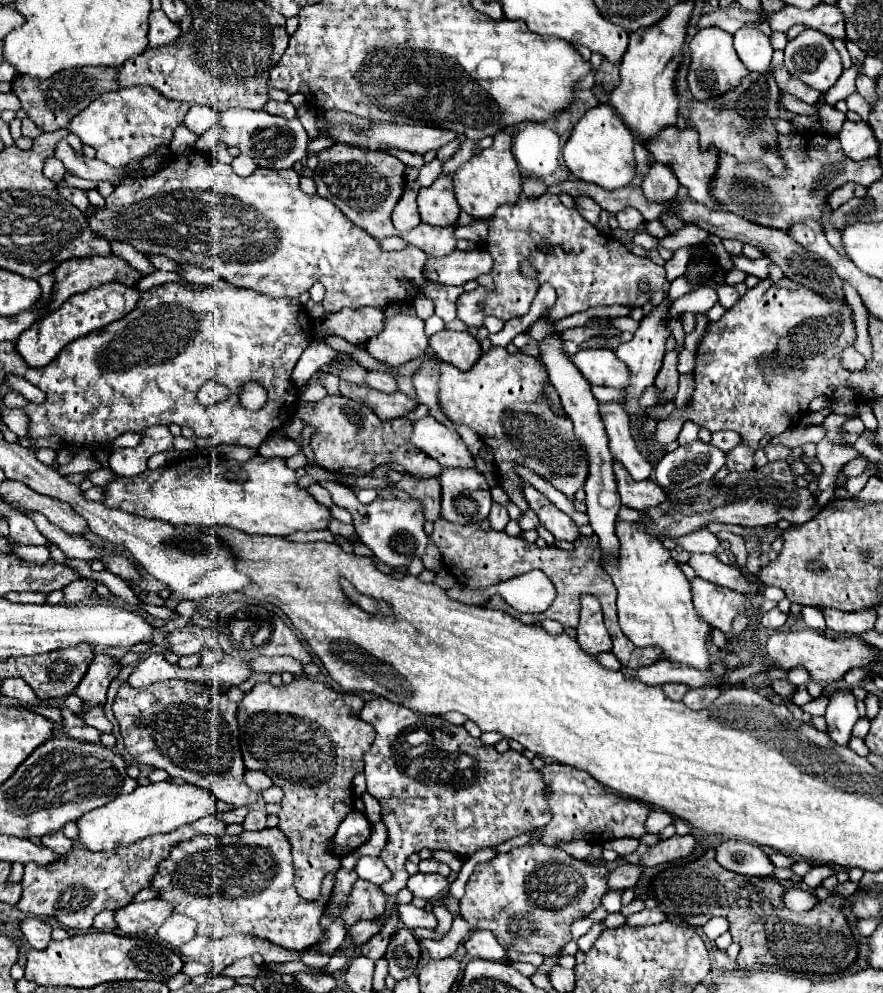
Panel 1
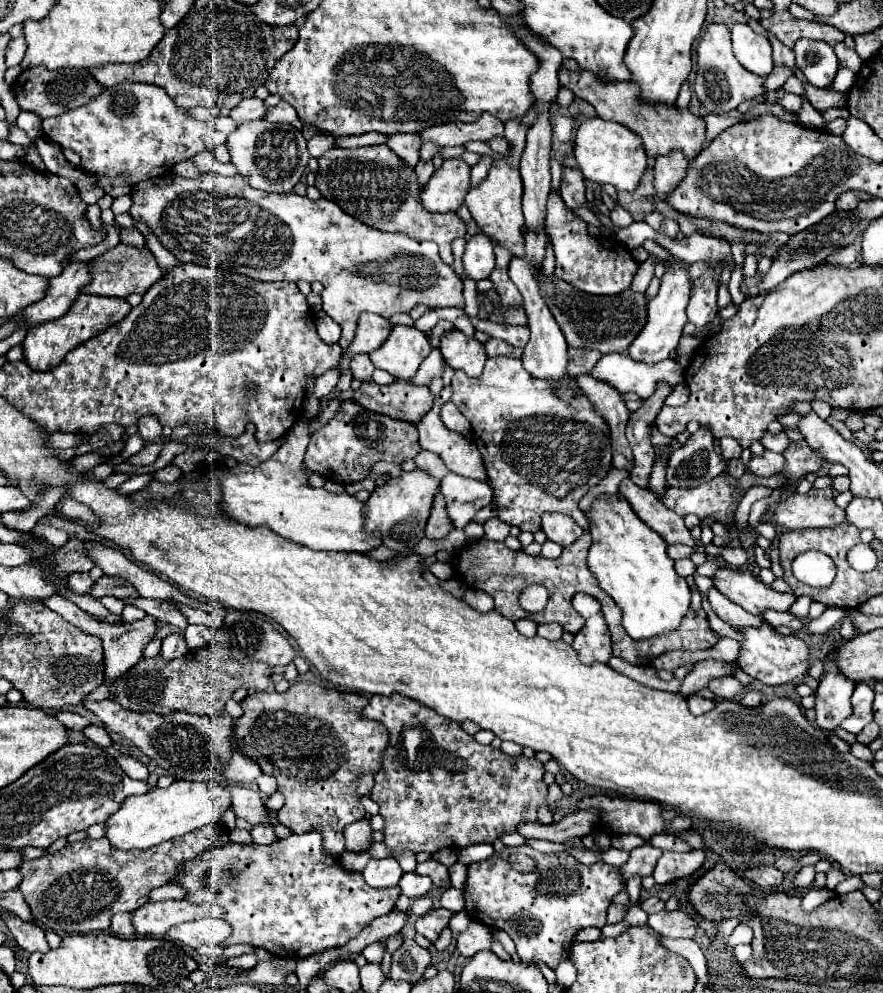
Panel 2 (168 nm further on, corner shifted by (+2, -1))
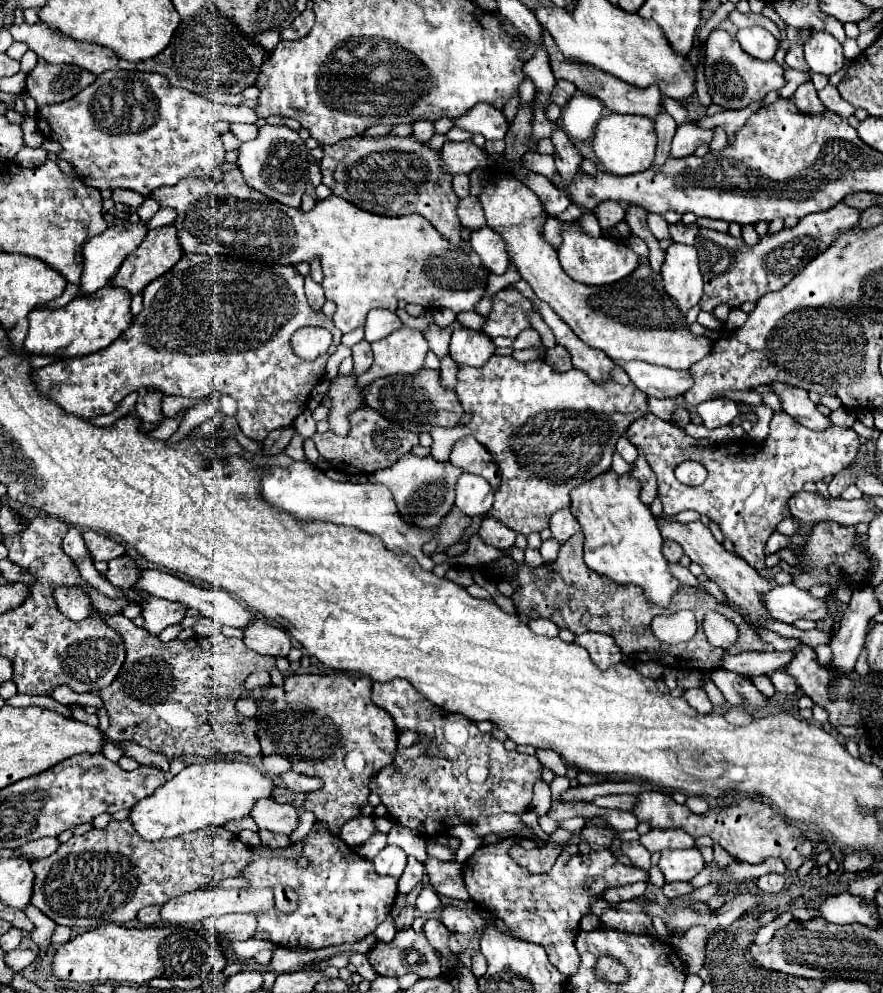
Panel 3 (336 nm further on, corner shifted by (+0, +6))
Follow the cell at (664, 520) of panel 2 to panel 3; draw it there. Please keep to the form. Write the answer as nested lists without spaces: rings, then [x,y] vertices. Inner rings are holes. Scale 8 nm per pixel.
[[[662,514],[658,518],[658,528],[660,528],[660,532],[662,532],[664,538],[678,542],[684,548],[684,552],[690,556],[690,560],[702,566],[704,574],[712,582],[716,582],[722,588],[722,592],[728,596],[730,604],[740,606],[740,608],[744,608],[744,610],[750,612],[754,628],[758,628],[758,624],[756,624],[758,618],[770,618],[768,612],[762,606],[762,594],[768,592],[772,588],[772,584],[764,576],[760,576],[748,562],[744,562],[740,556],[736,556],[734,552],[728,552],[720,542],[716,542],[714,536],[712,536],[712,532],[700,520],[690,522],[690,524],[680,524],[680,522],[668,520],[668,516]]]

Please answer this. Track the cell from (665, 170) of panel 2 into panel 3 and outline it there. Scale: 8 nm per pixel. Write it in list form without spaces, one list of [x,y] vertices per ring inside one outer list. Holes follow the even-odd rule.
[[[682,124],[682,126],[678,126],[678,130],[674,134],[674,140],[670,146],[670,156],[686,158],[686,156],[694,154],[694,150],[702,142],[710,142],[710,140],[712,140],[712,130],[704,130],[694,124]]]

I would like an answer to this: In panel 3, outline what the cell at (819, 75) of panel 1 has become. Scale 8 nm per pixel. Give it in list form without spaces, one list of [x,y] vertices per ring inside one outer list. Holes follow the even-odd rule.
[[[812,32],[804,44],[804,56],[812,72],[830,76],[842,68],[844,54],[838,40],[828,32]]]

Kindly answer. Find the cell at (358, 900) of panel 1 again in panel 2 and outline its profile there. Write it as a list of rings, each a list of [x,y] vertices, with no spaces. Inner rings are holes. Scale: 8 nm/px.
[[[318,831],[290,835],[288,839],[278,839],[268,847],[242,847],[232,843],[222,849],[210,849],[202,857],[198,857],[198,861],[182,865],[182,877],[178,877],[178,883],[188,891],[186,899],[194,903],[214,901],[222,905],[222,909],[226,909],[224,921],[232,925],[232,935],[226,939],[224,947],[232,943],[248,943],[254,947],[262,947],[282,959],[304,959],[326,949],[342,947],[344,943],[354,939],[372,919],[388,915],[400,895],[400,887],[376,889],[364,881],[362,873],[346,871],[336,857],[324,851],[322,835]],[[212,891],[218,891],[220,895],[212,899]]]

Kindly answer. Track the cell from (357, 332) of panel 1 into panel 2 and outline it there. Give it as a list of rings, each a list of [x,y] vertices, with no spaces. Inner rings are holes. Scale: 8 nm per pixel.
[[[362,313],[360,321],[358,321],[356,337],[354,337],[352,345],[346,349],[346,357],[342,359],[342,371],[348,371],[350,359],[354,355],[372,353],[374,349],[378,349],[390,335],[390,329],[392,329],[390,319],[376,315],[376,313]]]

